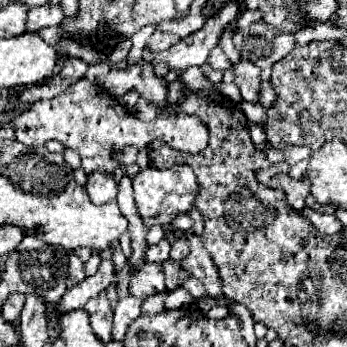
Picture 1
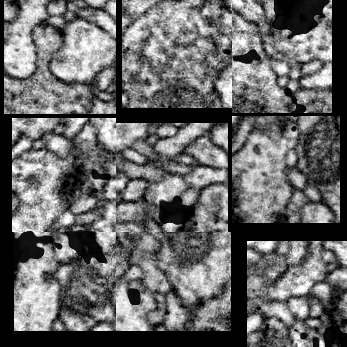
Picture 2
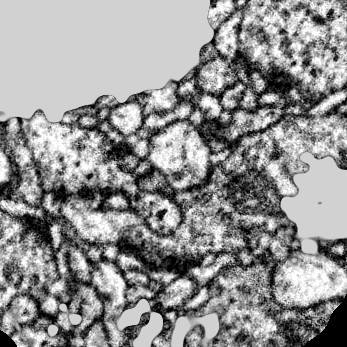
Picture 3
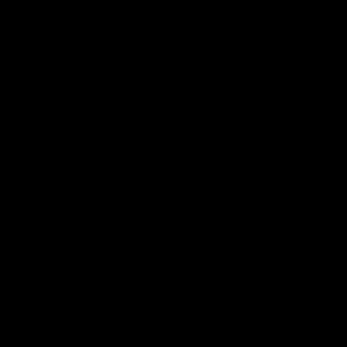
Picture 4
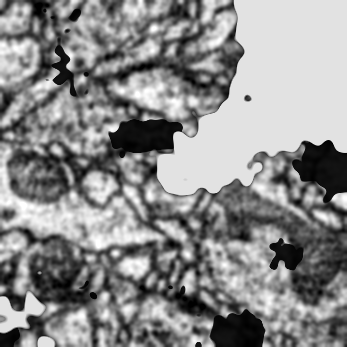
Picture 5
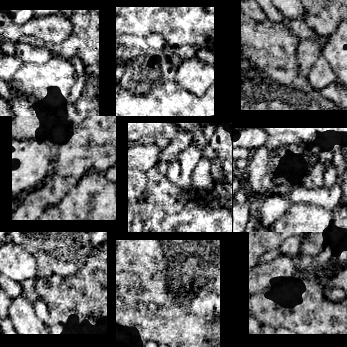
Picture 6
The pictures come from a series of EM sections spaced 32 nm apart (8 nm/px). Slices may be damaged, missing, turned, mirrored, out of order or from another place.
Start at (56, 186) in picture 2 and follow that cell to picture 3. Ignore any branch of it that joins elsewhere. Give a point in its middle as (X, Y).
(21, 259)

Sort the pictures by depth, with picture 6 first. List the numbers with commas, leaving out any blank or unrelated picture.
6, 5, 3, 1, 2

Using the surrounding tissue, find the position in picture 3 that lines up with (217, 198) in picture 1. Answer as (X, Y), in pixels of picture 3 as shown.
(223, 183)

